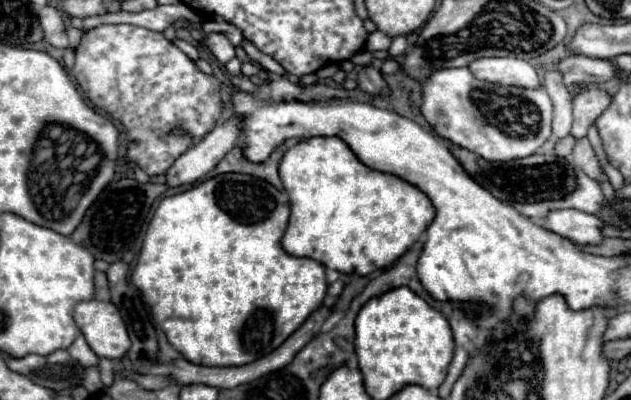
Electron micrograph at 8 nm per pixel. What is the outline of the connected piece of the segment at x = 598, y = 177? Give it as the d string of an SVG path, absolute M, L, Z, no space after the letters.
M583 137L581 141L575 143L573 153L571 153L571 161L573 161L573 165L577 169L581 169L585 175L595 179L597 183L603 183L603 181L609 179L605 175L605 171L601 169L601 163L599 163L599 159L597 159L597 155L595 155L595 151L593 151L593 147L591 147L587 137Z

